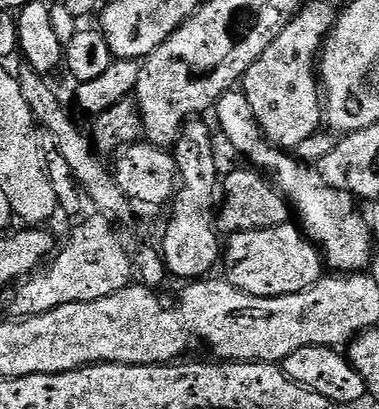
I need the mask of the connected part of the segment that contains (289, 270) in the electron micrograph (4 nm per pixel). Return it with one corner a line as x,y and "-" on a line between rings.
293,224
233,234
224,245
225,280
240,291
257,297
283,297
313,289
324,276
322,255
301,228

